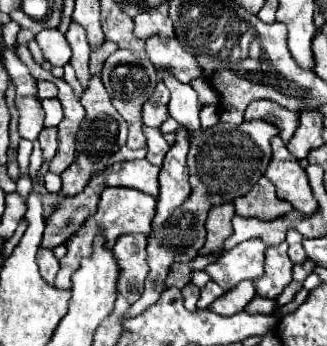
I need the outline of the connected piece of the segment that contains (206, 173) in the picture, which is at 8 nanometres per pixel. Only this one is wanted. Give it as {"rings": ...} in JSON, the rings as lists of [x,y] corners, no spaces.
{"rings":[[[244,121],[238,127],[226,127],[226,123],[218,123],[206,131],[196,131],[196,135],[192,135],[190,153],[188,153],[192,193],[182,203],[180,209],[172,211],[164,227],[148,237],[146,253],[148,253],[150,273],[146,277],[146,289],[142,297],[126,311],[126,319],[140,315],[150,305],[154,305],[154,301],[158,301],[172,263],[190,263],[198,255],[202,243],[206,241],[204,223],[208,211],[214,205],[234,201],[236,197],[248,193],[252,185],[264,175],[272,157],[270,139],[274,135],[278,135],[278,127],[266,121]]]}

